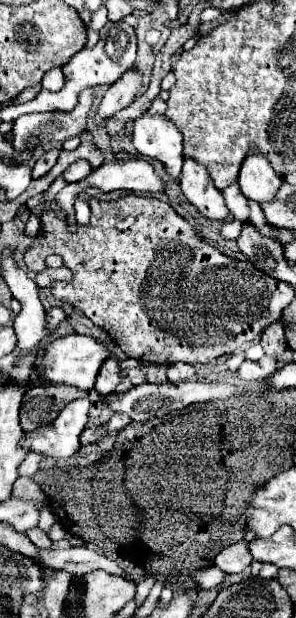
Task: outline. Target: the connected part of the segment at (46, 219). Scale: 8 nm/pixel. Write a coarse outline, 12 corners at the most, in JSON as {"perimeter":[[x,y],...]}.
{"perimeter":[[153,196],[53,202],[25,252],[51,294],[147,364],[209,364],[259,330],[207,318],[219,250]]}

